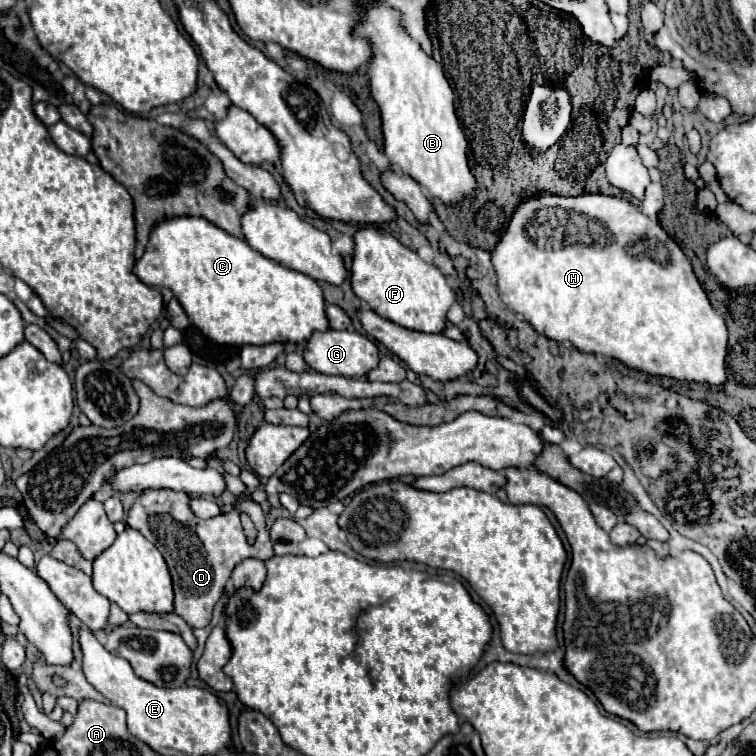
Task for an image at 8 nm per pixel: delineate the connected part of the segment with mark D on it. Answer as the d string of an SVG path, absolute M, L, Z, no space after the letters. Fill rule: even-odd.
M172 489L144 491L128 511L126 523L140 531L166 559L174 583L174 613L192 627L206 627L212 619L214 605L222 599L224 587L232 569L244 559L256 557L266 561L274 557L270 529L262 519L262 509L250 499L240 499L232 513L222 513L212 519L200 519L190 509L190 495ZM240 511L246 511L256 527L256 541L250 545L240 523Z

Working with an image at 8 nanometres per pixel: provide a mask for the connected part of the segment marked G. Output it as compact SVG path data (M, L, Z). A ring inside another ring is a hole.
M328 329L324 333L316 331L308 343L304 345L304 359L306 363L324 375L344 375L344 377L364 377L368 371L376 369L380 363L380 351L374 341L370 341L366 335L360 335L356 331L336 331Z

